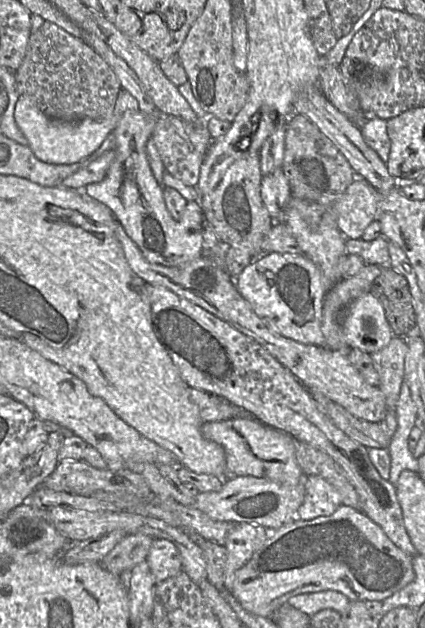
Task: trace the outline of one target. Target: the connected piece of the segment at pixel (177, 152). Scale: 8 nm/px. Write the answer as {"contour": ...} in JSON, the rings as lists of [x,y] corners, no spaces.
{"contour":[[[161,115],[151,135],[151,141],[157,150],[166,171],[186,186],[196,187],[200,168],[213,139],[204,120],[190,123],[178,117]]]}

